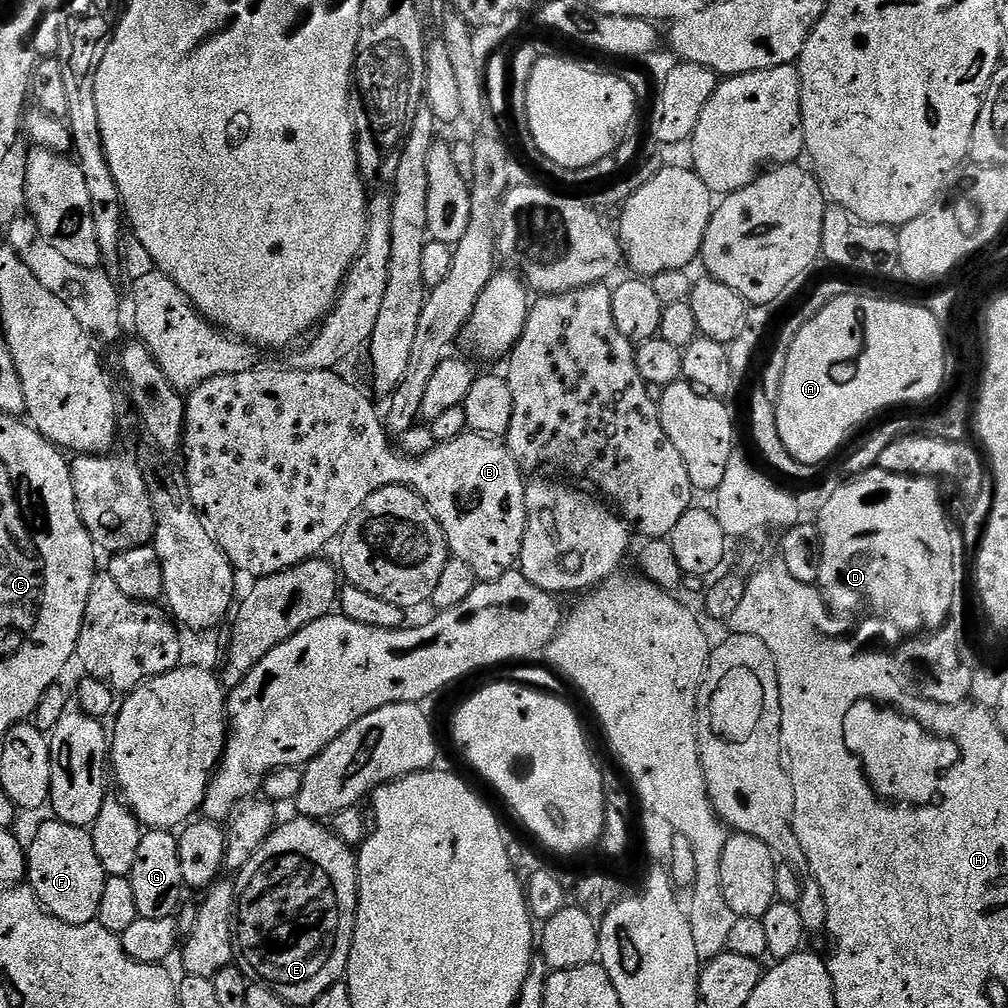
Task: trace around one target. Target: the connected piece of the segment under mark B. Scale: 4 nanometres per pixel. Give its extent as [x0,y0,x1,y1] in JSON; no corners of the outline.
[182,366,528,581]

